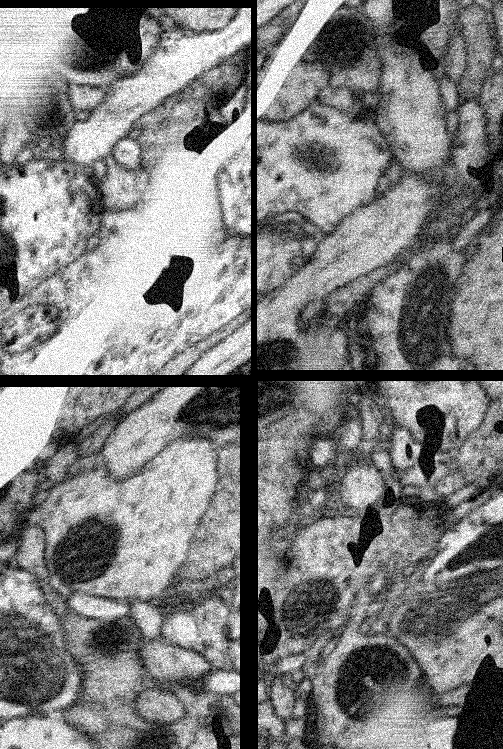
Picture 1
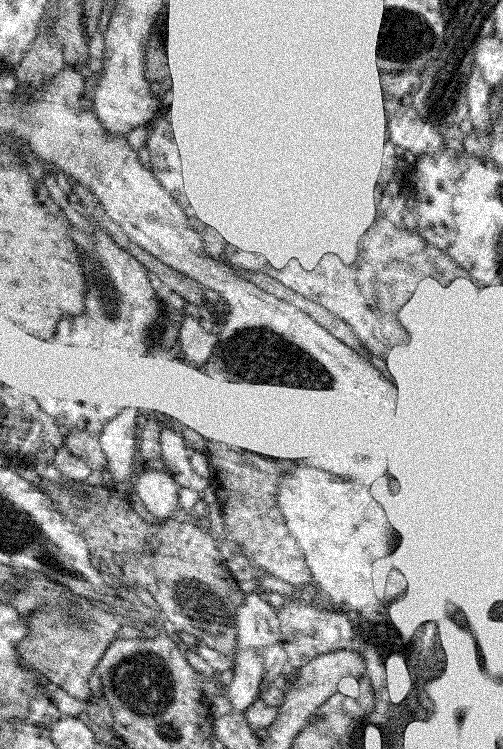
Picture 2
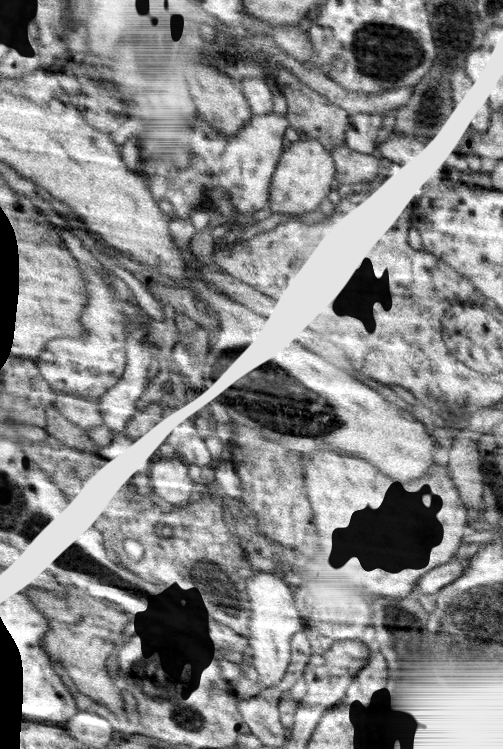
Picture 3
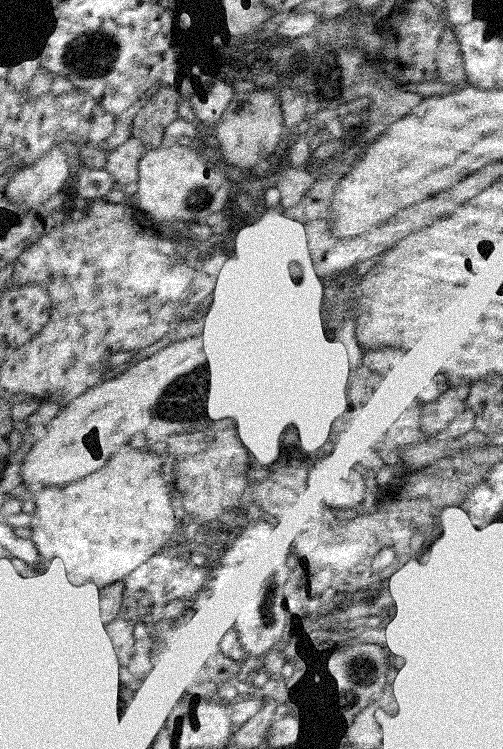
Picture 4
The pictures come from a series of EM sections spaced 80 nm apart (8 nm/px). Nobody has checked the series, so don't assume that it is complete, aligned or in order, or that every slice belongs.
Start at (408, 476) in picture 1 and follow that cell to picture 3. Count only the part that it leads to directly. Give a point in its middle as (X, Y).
(82, 412)

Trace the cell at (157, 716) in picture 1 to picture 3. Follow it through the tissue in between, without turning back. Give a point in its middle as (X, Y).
(373, 678)

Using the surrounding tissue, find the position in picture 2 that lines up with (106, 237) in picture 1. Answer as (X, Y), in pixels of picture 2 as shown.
(394, 220)

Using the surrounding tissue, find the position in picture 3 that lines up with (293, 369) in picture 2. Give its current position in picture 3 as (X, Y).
(290, 404)

